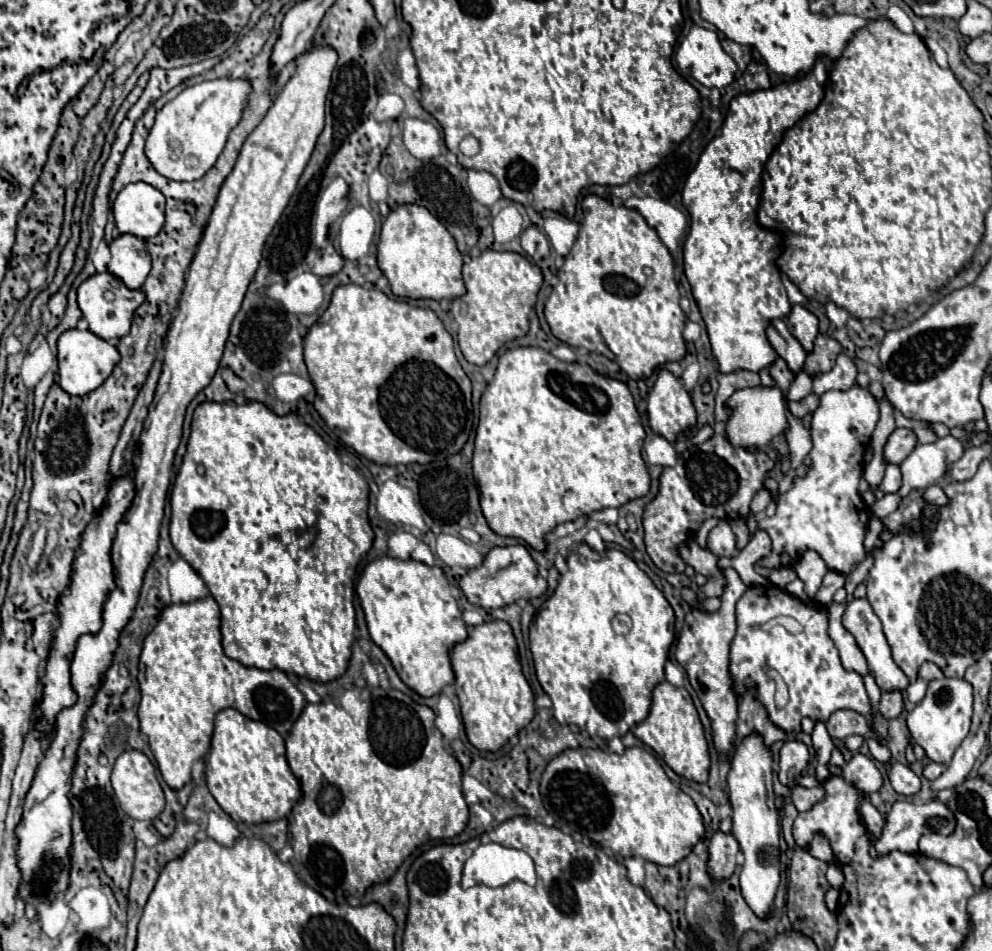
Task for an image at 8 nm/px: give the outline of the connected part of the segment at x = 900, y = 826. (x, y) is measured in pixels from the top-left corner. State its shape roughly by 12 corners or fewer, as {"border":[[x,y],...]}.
{"border":[[937,799],[897,801],[887,815],[879,855],[917,853],[919,837],[955,829],[955,815]]}

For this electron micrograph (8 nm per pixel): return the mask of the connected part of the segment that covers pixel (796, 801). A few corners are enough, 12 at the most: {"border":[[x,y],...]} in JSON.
{"border":[[823,787],[791,789],[797,811],[809,811],[825,795]]}

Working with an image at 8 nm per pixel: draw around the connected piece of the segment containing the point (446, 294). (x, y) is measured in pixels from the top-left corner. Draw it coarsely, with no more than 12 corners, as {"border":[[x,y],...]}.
{"border":[[421,205],[383,219],[377,263],[395,297],[467,291],[445,225]]}

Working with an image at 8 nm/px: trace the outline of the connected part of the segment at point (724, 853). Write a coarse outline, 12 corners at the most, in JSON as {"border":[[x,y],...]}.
{"border":[[717,831],[709,843],[709,873],[727,879],[735,869],[739,843]]}

